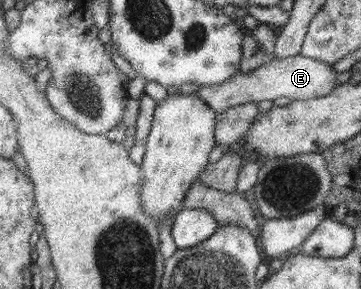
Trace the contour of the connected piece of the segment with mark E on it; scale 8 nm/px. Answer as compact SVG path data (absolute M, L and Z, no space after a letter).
M298 54L284 59L272 57L269 62L260 65L251 72L238 72L230 79L211 86L202 86L195 89L196 95L208 104L215 112L223 112L233 106L242 106L244 103L260 103L274 100L278 97L288 97L291 100L306 100L325 96L336 85L338 73L334 72L333 64L324 63L317 59Z

